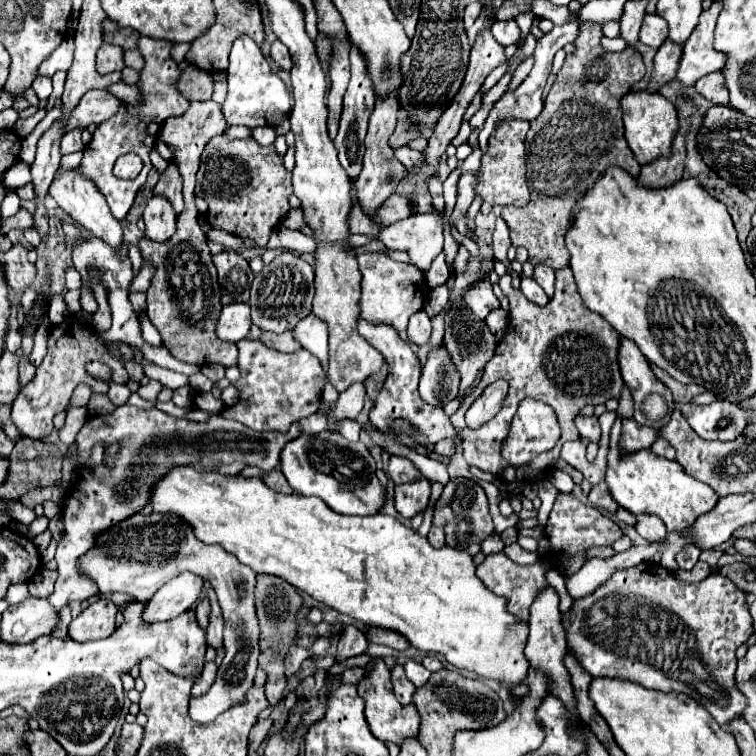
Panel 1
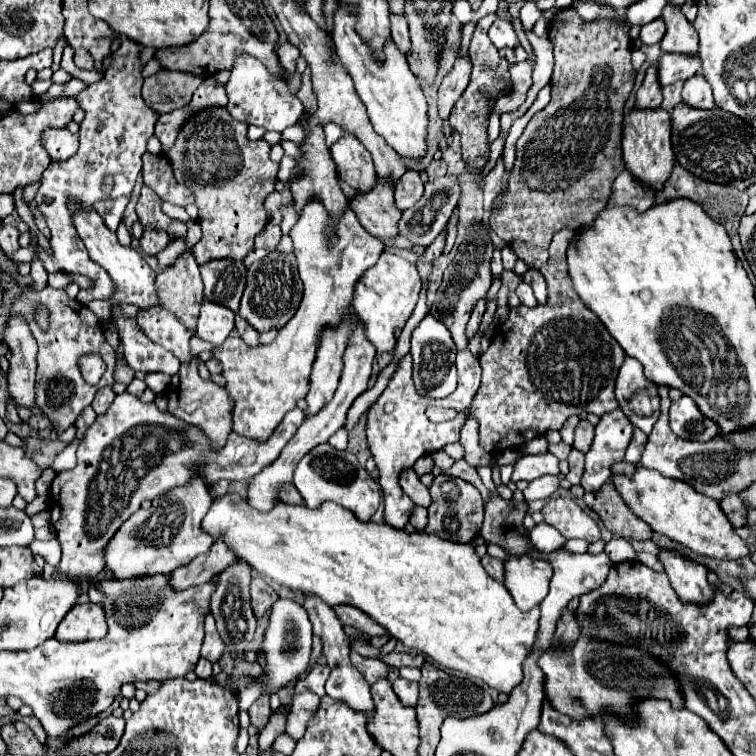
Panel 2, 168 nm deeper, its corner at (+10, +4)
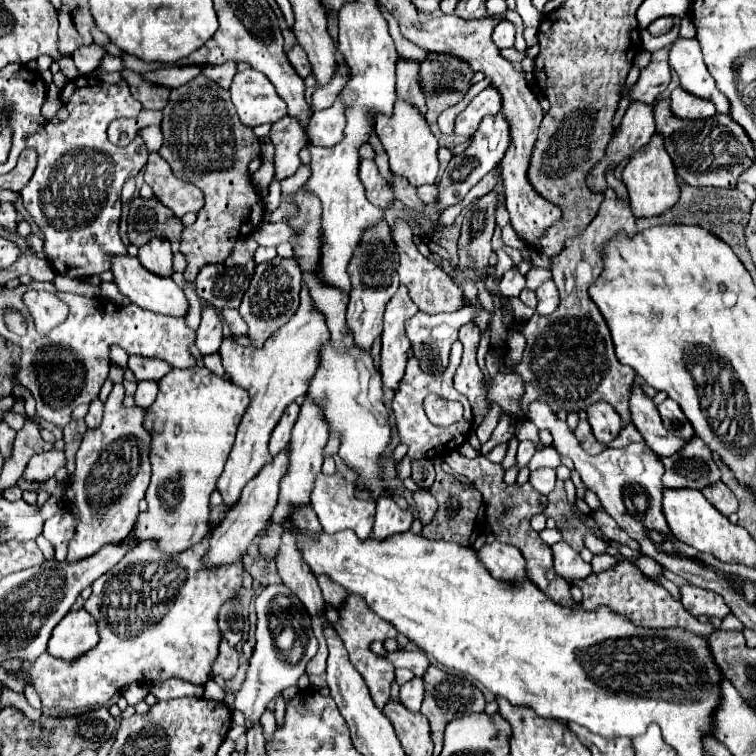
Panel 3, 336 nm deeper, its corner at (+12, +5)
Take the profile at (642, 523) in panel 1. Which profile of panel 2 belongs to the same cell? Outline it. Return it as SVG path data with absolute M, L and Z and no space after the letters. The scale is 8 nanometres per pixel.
M660 547L660 553L658 553L658 561L664 565L664 571L668 573L670 577L670 583L674 587L674 591L678 593L678 597L682 601L692 601L692 603L706 603L710 597L712 597L712 587L710 583L706 581L706 565L694 561L694 559L682 559L682 555L674 555L674 551L662 551Z

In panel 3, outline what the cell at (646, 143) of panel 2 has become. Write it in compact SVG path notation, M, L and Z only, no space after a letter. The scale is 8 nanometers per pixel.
M660 134L652 136L652 142L630 158L628 166L622 172L622 182L628 186L630 206L632 206L632 214L636 214L636 218L660 216L680 200L676 170L674 170L674 164L670 160L668 152L664 150L664 142L662 142Z

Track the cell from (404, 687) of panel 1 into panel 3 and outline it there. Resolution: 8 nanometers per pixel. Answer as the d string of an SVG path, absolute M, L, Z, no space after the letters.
M412 678L404 686L400 686L400 702L408 710L420 712L422 700L424 700L424 682L422 682L422 678Z

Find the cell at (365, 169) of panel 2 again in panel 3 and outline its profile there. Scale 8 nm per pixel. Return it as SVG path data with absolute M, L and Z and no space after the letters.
M362 160L360 162L360 180L366 188L366 196L374 206L380 206L382 210L392 208L394 204L394 194L390 184L380 176L376 164L372 160Z

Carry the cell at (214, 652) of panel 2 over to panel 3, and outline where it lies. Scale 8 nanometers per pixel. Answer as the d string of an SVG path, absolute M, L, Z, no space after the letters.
M224 640L224 642L220 644L220 654L218 654L218 658L216 658L214 666L212 666L212 672L214 672L216 676L222 676L224 680L230 680L230 678L234 678L234 674L238 672L238 666L240 666L240 662L238 662L238 652Z

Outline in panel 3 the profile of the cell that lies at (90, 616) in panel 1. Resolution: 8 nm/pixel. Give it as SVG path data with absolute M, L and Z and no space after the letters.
M82 608L68 612L68 618L56 626L48 642L48 654L74 662L98 644L96 620Z

